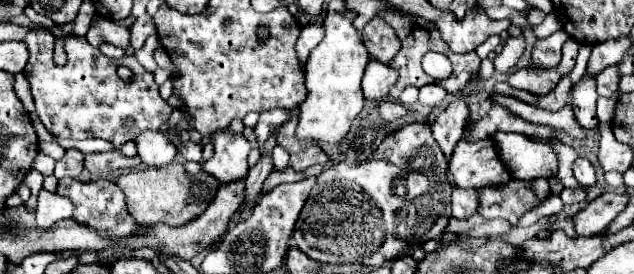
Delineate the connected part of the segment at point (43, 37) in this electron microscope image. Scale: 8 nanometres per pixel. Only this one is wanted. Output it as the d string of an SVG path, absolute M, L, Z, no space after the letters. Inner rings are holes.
M32 26L30 32L24 36L24 44L30 52L24 74L30 82L38 118L54 136L75 140L98 136L106 142L112 142L112 146L120 150L142 130L160 130L162 124L170 118L172 106L160 98L158 84L154 82L152 72L144 70L134 56L108 58L98 48L90 46L86 38L68 34L62 38L68 62L64 66L56 66L52 58L54 42L56 36L42 26ZM118 66L128 66L134 72L134 80L130 84L118 78ZM126 118L132 118L136 126L124 126L122 120Z

